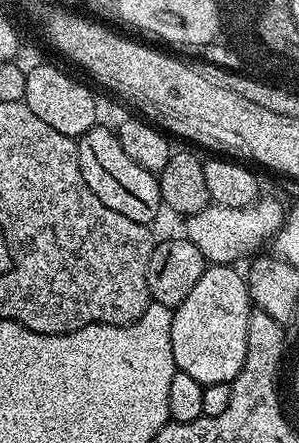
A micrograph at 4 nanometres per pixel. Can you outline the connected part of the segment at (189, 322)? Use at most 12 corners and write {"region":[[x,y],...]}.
{"region":[[206,265],[173,310],[171,352],[204,387],[247,356],[246,275]]}

